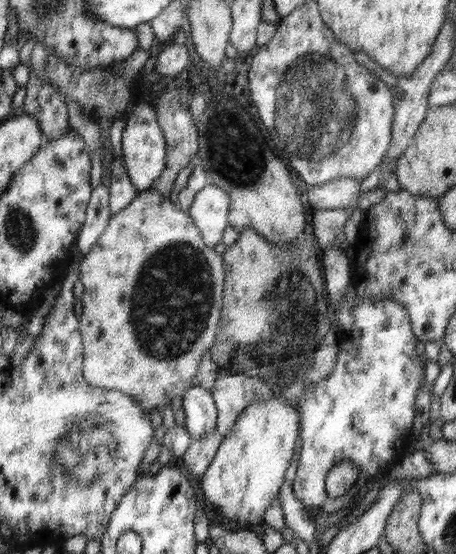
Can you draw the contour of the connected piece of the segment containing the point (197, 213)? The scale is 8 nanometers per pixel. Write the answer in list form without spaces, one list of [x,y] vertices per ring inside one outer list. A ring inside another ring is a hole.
[[[210,183],[196,195],[194,204],[190,206],[188,212],[210,247],[216,247],[225,237],[230,226],[230,204],[230,194],[223,187]]]

